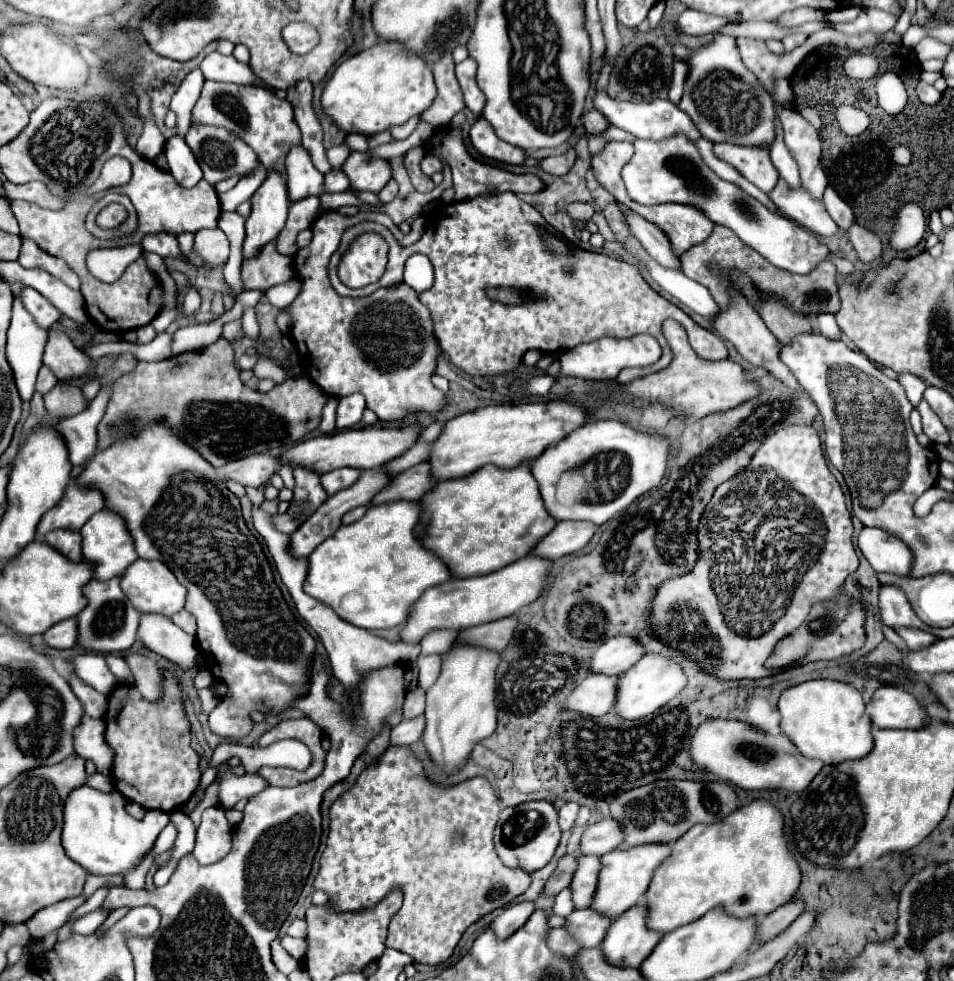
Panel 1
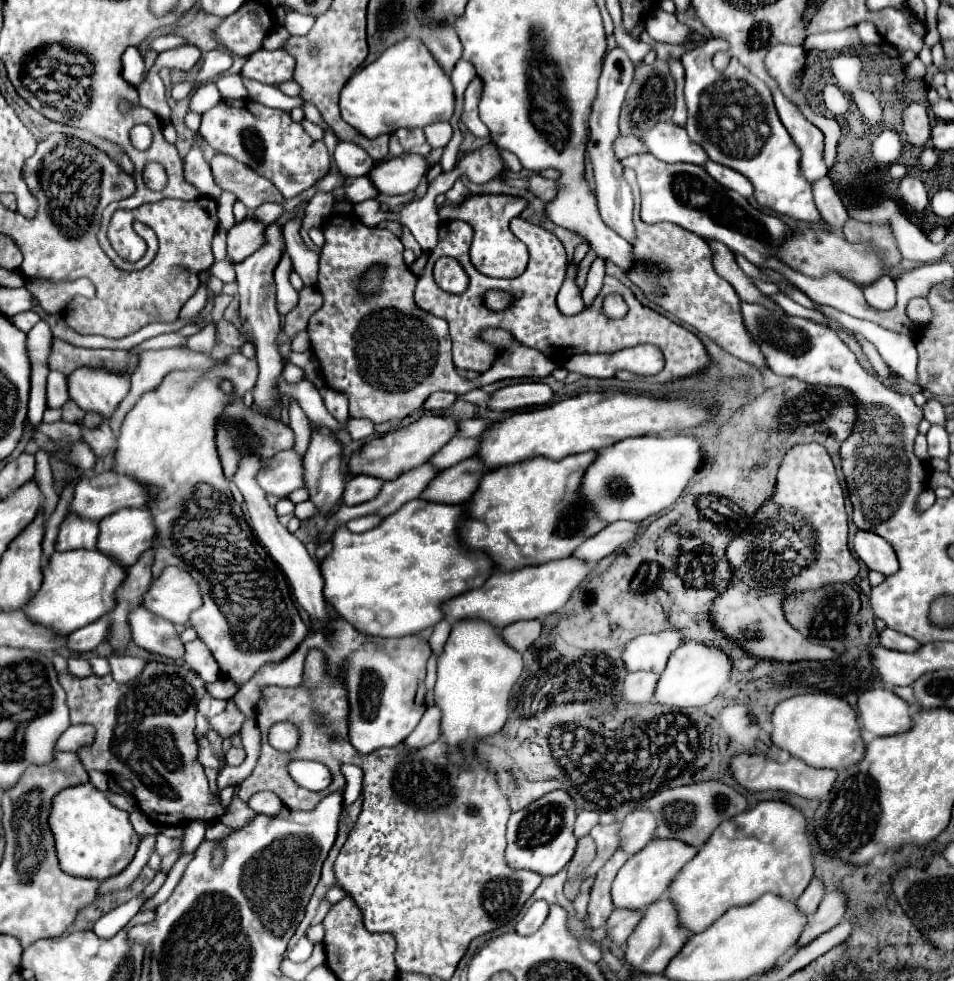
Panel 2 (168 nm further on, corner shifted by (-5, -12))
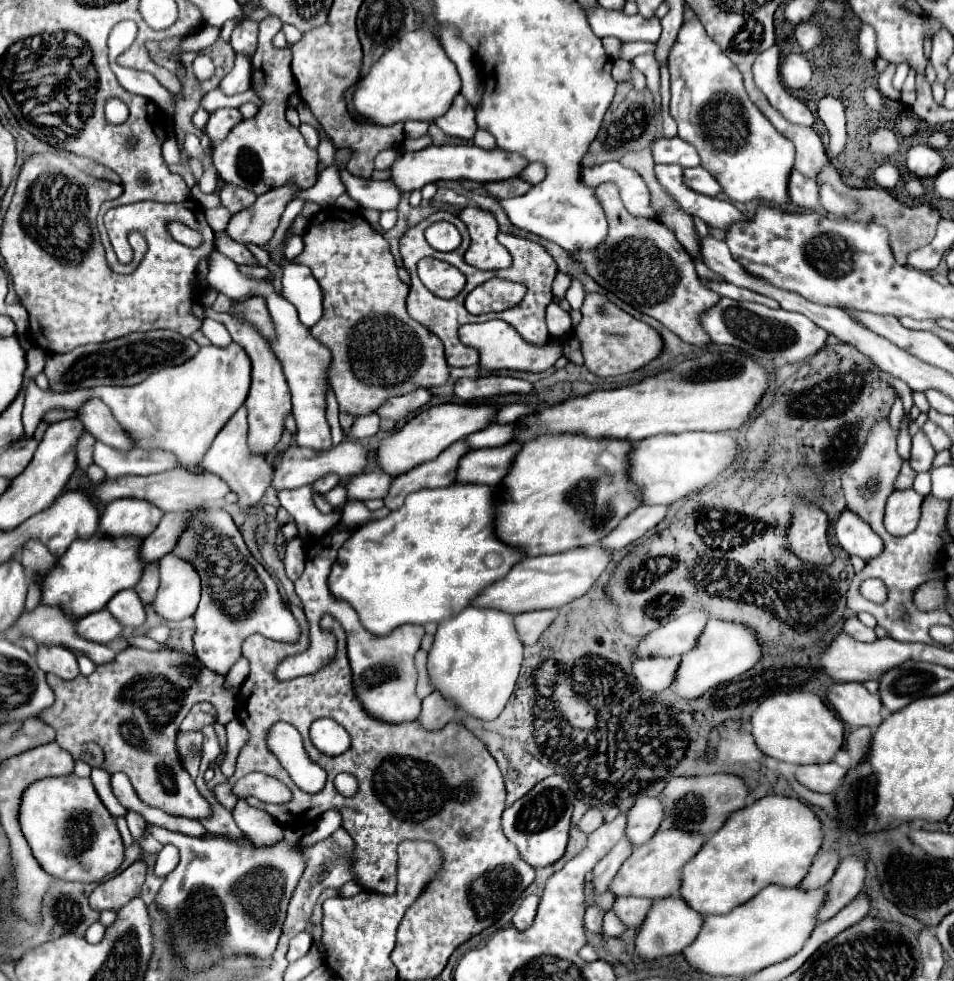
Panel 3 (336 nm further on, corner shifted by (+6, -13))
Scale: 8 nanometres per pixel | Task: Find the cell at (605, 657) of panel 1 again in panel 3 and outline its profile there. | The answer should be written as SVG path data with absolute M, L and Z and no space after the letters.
M693 611L665 623L663 627L651 631L649 635L645 635L645 639L641 639L641 643L631 651L633 661L649 657L675 657L693 649L693 643L703 631L707 619L707 613Z

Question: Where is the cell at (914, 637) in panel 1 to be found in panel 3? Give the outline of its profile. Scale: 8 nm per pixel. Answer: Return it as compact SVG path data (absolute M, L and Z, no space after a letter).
M849 617L849 619L845 621L845 625L843 625L843 631L847 631L847 635L851 635L851 637L857 639L857 641L867 641L867 643L871 643L871 641L877 639L875 629L865 627L857 617Z

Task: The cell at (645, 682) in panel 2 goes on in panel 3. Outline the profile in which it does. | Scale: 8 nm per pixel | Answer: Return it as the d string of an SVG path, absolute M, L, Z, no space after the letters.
M677 657L637 659L633 663L633 677L637 679L637 683L645 691L659 693L659 691L663 691L663 689L667 689L671 685L673 669L677 669Z

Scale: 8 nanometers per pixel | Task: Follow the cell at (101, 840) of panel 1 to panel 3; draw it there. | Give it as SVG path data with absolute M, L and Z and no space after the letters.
M65 775L33 783L21 801L21 829L39 865L63 881L99 881L123 861L123 841L115 817L97 797L91 779Z

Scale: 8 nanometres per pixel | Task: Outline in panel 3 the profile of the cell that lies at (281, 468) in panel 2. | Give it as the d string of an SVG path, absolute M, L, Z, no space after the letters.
M343 441L329 451L313 451L313 449L305 449L305 447L287 447L285 451L277 453L277 457L271 463L271 467L273 467L271 487L275 491L283 491L283 489L295 489L301 485L311 485L313 481L317 481L325 473L337 473L341 477L353 477L359 471L363 471L365 465L367 465L365 449L355 441Z

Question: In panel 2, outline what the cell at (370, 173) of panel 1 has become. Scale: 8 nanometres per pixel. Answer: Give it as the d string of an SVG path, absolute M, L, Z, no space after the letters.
M404 154L376 164L370 170L370 180L380 194L396 196L414 192L422 176L428 172L428 160L420 154Z

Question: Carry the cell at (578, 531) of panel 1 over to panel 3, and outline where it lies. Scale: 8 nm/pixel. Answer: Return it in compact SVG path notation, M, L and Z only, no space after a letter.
M641 505L635 511L631 511L625 519L621 519L621 523L609 535L605 535L597 545L605 547L607 551L623 549L631 545L633 541L641 539L665 515L667 515L667 507L643 507Z

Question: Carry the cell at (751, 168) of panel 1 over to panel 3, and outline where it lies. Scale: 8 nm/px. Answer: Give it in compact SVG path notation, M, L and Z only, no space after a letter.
M701 165L685 169L685 183L687 187L693 187L693 191L699 191L703 195L711 195L711 197L723 195L723 187L719 185L719 181Z

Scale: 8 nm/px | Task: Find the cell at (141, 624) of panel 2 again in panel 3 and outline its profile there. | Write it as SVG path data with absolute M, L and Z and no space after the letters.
M133 589L121 591L117 593L109 603L107 603L109 613L117 619L119 625L123 627L131 627L131 629L139 629L145 625L147 615L145 615L145 607L139 599L139 595Z

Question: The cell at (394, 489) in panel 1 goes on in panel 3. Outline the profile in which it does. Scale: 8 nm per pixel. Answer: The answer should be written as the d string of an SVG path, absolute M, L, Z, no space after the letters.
M497 447L497 449L477 449L461 457L457 467L455 483L477 483L477 485L499 485L507 473L513 457L521 447Z

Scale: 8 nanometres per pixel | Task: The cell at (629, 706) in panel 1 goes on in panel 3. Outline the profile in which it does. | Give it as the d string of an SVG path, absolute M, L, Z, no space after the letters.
M711 619L699 635L695 647L679 657L679 665L671 683L671 689L681 699L703 697L709 689L733 681L741 673L749 671L761 659L761 647L749 627Z

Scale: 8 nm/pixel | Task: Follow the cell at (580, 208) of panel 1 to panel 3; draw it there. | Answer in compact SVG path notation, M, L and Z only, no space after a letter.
M559 271L557 277L555 277L555 281L553 281L553 295L555 295L557 299L561 299L561 297L565 295L565 291L569 289L569 283L571 283L571 277L569 277L567 273Z

